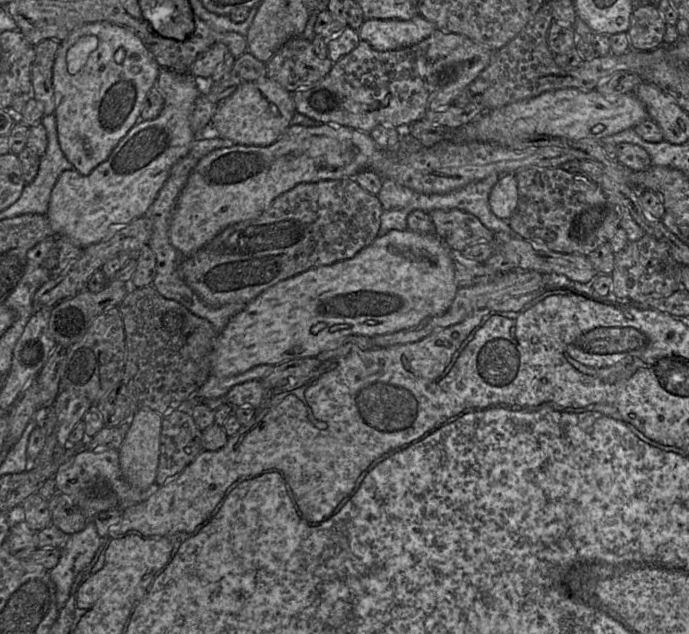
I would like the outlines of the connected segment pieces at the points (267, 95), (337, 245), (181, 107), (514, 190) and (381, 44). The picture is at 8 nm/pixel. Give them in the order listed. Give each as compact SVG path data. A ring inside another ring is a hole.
M266 76L242 83L229 97L220 101L211 119L210 129L235 144L268 146L287 130L295 112L292 93Z
M345 178L339 180L323 180L319 182L299 183L291 190L281 194L273 200L271 205L260 216L254 219L241 221L232 224L220 232L203 248L194 254L181 257L179 263L179 273L186 284L208 305L219 308L226 304L243 302L249 303L260 295L266 289L276 285L277 283L305 272L311 268L331 265L336 262L347 260L355 256L363 248L369 246L379 235L378 231L381 223L382 205L377 195L370 194L364 190L354 178Z
M160 68L155 87L163 95L164 105L159 116L153 120L139 120L120 140L109 157L87 176L70 169L63 171L58 177L46 213L56 237L66 237L85 248L106 239L117 228L147 215L172 167L189 152L197 139L191 129L190 116L196 99L204 92L203 84L191 74Z
M514 173L501 175L492 187L489 204L495 216L508 220L518 204L518 186Z
M417 14L410 20L365 19L358 35L375 50L390 51L417 44L436 29L434 23Z

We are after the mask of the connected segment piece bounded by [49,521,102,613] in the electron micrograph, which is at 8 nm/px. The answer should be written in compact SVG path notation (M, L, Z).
M88 521L83 530L66 537L59 562L49 571L56 587L59 613L71 594L77 575L93 560L100 548L101 539L93 521Z

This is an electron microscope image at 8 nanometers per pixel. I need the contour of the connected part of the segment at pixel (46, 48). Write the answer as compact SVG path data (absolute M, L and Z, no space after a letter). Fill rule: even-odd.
M53 39L43 40L35 46L31 68L32 97L41 105L44 115L55 111L52 75L59 47L60 42Z

